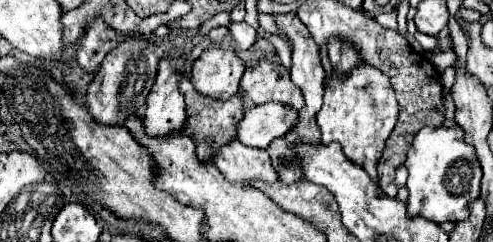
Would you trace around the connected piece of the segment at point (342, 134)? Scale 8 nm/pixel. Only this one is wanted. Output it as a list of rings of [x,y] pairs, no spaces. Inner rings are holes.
[[[360,61],[348,73],[330,73],[324,105],[318,111],[316,121],[322,131],[322,143],[338,141],[344,155],[350,161],[362,165],[378,181],[376,163],[382,155],[386,139],[396,125],[398,114],[398,101],[390,87],[390,79],[382,71],[378,71],[378,67],[370,67],[368,63]]]

